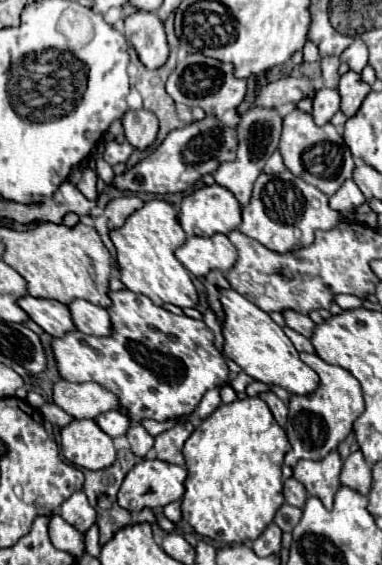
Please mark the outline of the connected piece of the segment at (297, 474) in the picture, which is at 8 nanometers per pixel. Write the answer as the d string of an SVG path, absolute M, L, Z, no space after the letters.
M337 450L329 452L323 460L301 460L293 468L293 478L297 478L309 496L317 496L327 508L333 506L333 496L339 490L339 472L343 460Z

